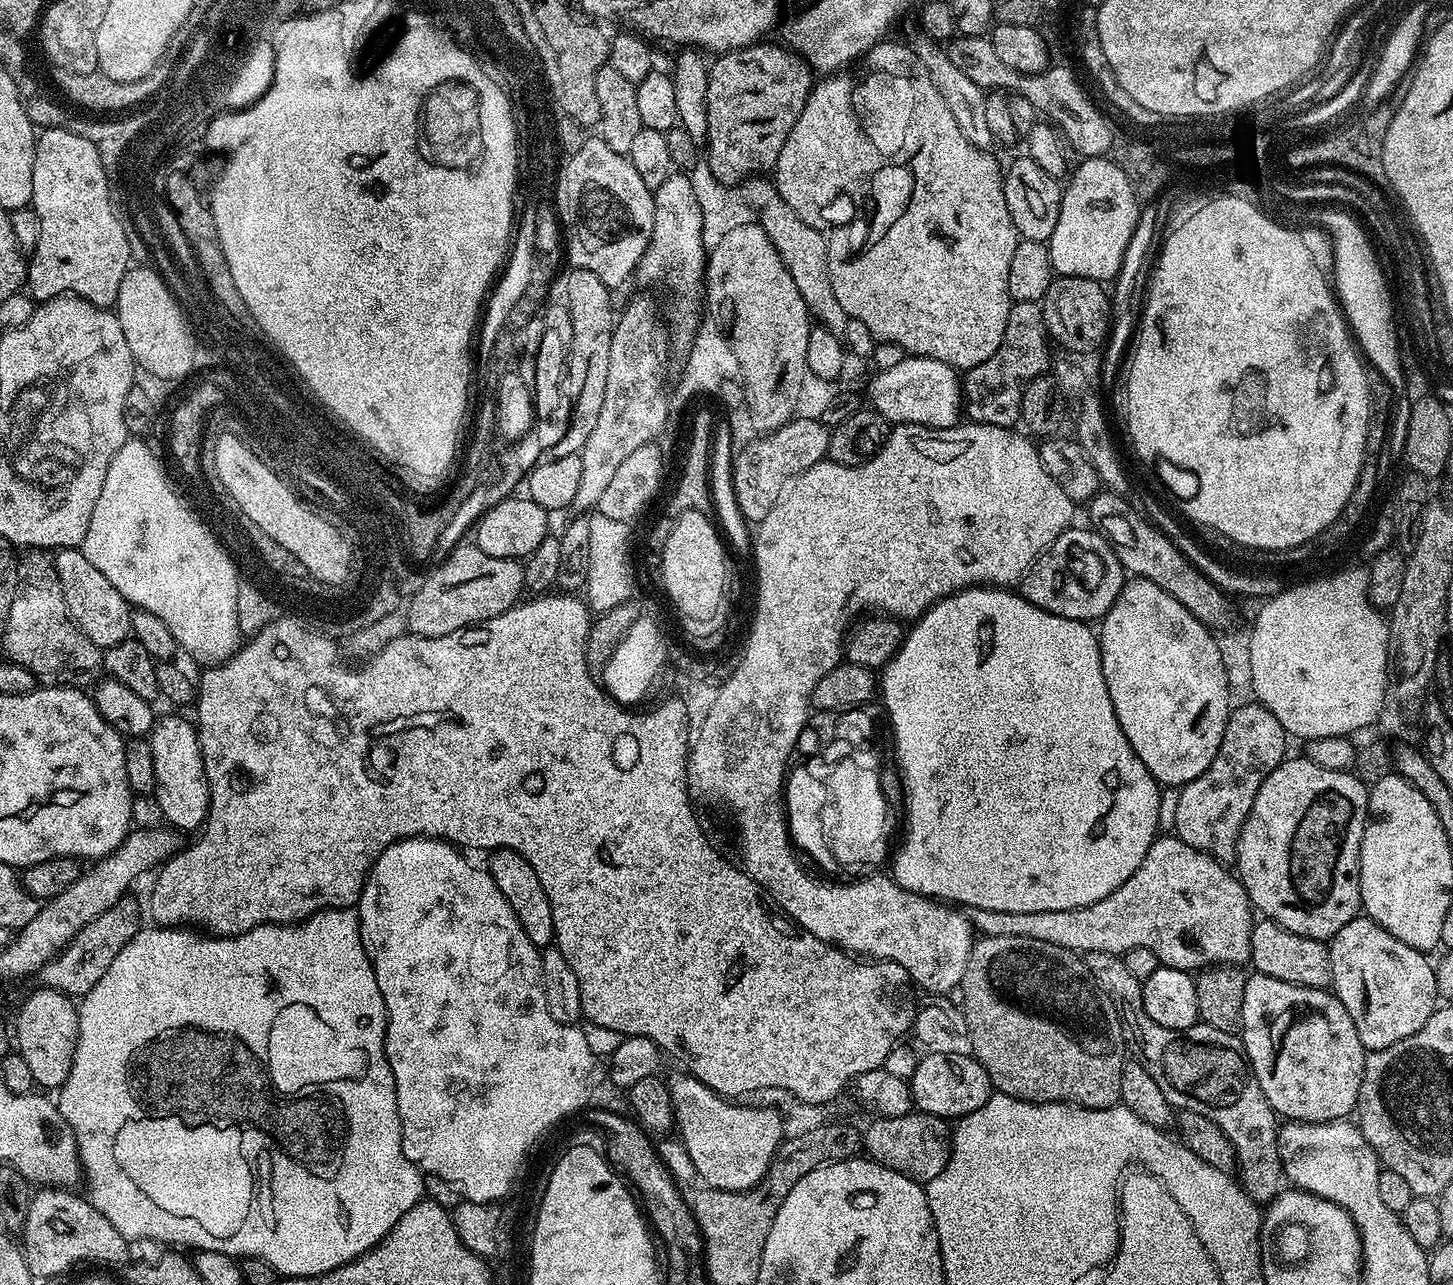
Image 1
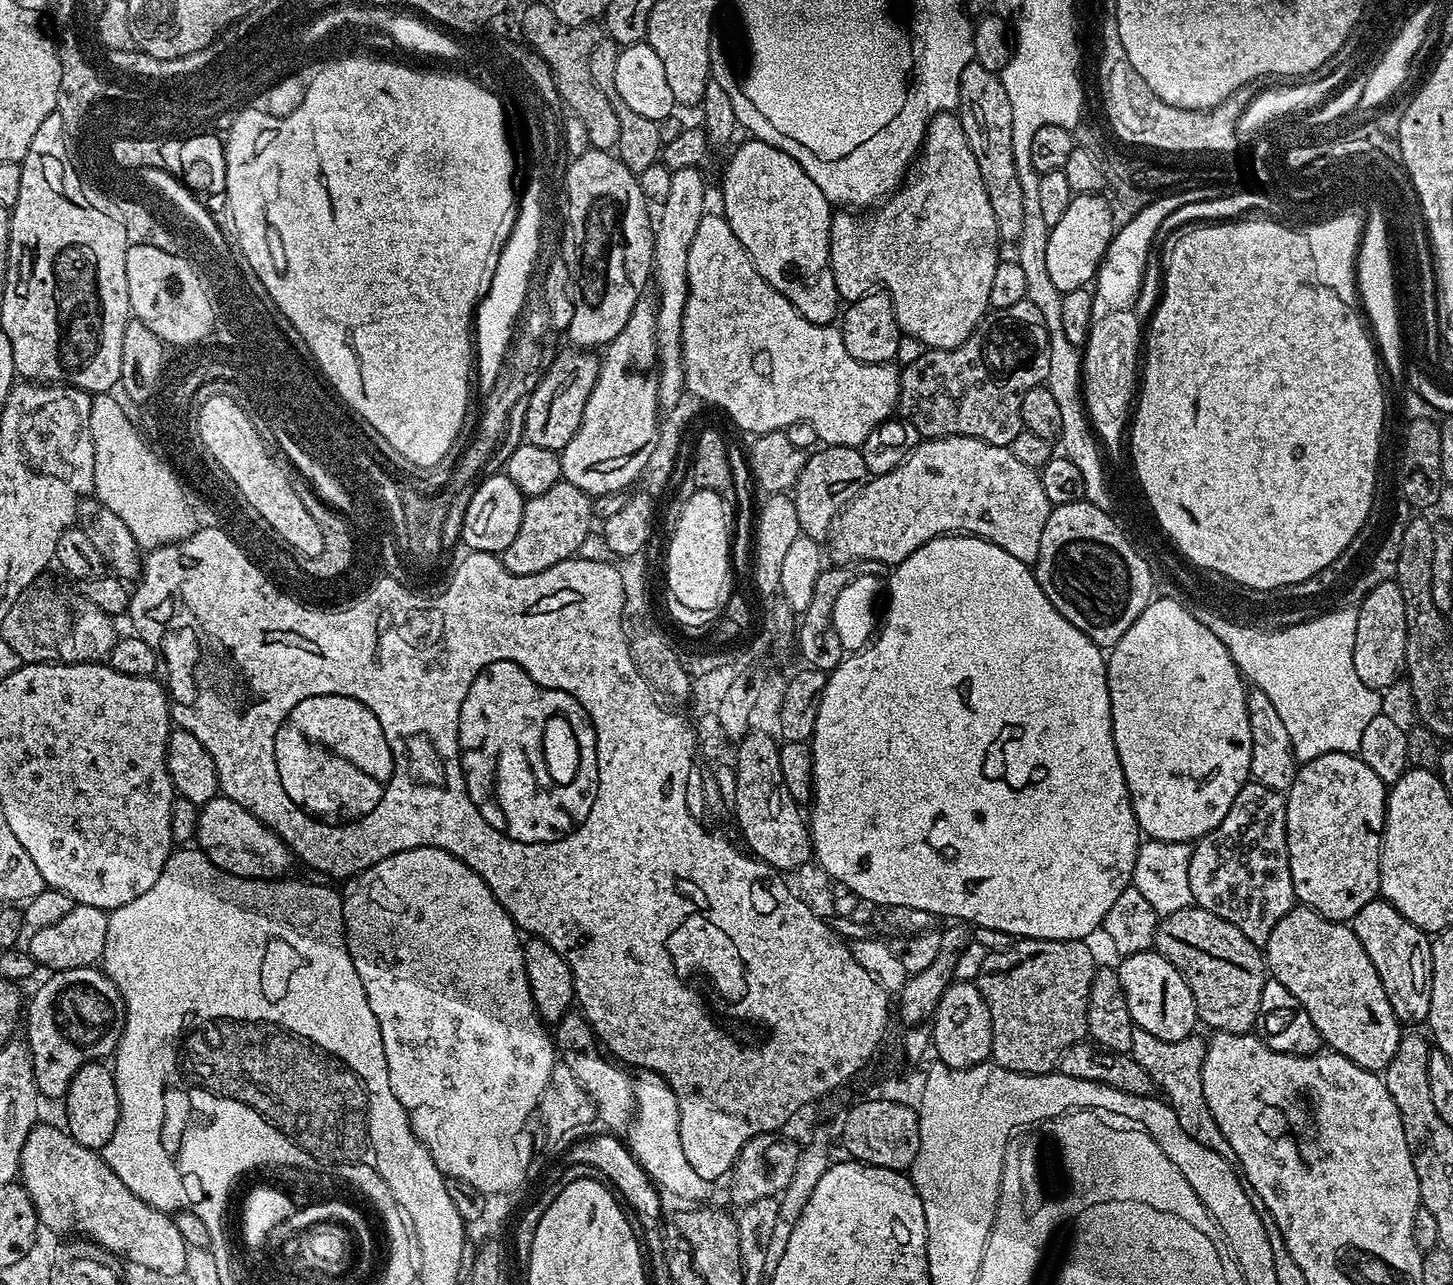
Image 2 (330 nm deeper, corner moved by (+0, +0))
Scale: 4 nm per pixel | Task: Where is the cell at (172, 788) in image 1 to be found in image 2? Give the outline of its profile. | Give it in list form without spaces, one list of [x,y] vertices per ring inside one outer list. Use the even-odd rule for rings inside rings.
[[[217,794],[213,800],[199,805],[200,813],[196,823],[195,843],[214,866],[223,872],[229,872],[242,878],[255,880],[274,880],[284,878],[294,865],[292,851],[281,836],[269,830],[250,810],[238,806],[223,794]]]

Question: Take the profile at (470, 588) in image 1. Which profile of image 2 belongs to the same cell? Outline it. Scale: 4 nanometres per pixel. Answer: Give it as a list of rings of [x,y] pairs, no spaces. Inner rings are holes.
[[[563,478],[550,486],[546,494],[527,497],[522,526],[518,526],[514,542],[510,542],[510,546],[506,546],[502,554],[506,570],[510,570],[510,574],[529,576],[542,570],[550,570],[550,566],[563,560],[573,559],[579,553],[582,538],[586,538],[594,528],[592,501],[593,497],[587,492],[578,490],[578,486]]]

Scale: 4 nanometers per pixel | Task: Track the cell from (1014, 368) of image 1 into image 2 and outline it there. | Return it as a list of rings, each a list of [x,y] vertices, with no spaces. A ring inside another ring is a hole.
[[[1023,300],[1017,302],[1015,306],[1006,306],[989,311],[979,326],[972,331],[970,338],[962,342],[962,346],[957,348],[929,348],[922,354],[916,362],[911,362],[902,368],[900,373],[900,402],[898,412],[904,420],[913,424],[914,429],[922,438],[939,438],[941,436],[973,436],[979,440],[984,440],[988,444],[993,444],[999,448],[1007,448],[1018,438],[1022,430],[1022,398],[1026,398],[1026,393],[1035,388],[1041,387],[1047,381],[1050,374],[1050,342],[1048,341],[1048,331],[1042,322],[1042,314],[1034,302]]]

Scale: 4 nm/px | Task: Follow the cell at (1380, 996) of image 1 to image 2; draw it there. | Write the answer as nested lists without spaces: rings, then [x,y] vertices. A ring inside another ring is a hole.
[[[1383,898],[1372,900],[1350,921],[1352,932],[1362,942],[1362,950],[1370,956],[1374,970],[1378,970],[1378,978],[1382,978],[1382,986],[1386,990],[1386,998],[1390,998],[1390,1006],[1401,1022],[1413,1020],[1423,1025],[1430,1014],[1430,994],[1432,993],[1432,940],[1429,933],[1415,928],[1411,922]]]

